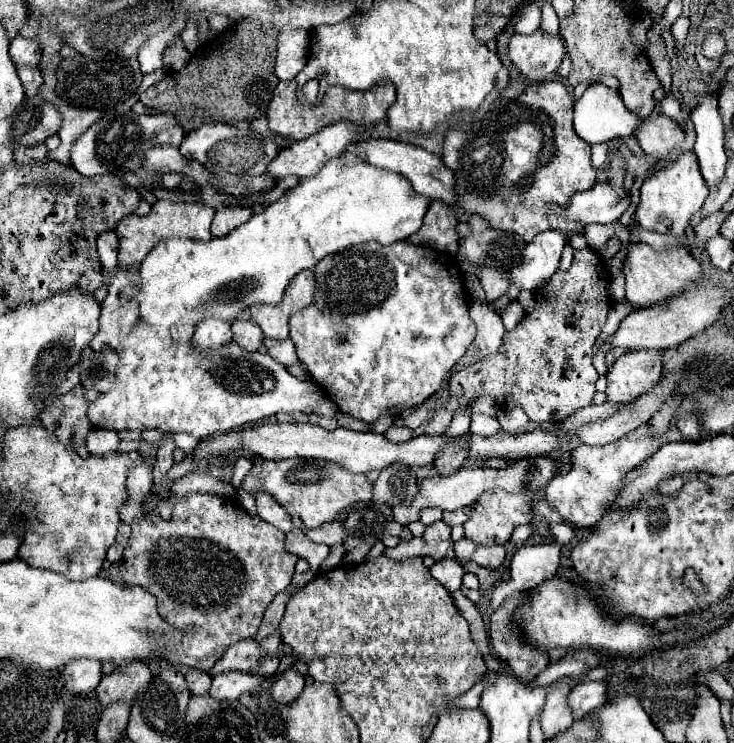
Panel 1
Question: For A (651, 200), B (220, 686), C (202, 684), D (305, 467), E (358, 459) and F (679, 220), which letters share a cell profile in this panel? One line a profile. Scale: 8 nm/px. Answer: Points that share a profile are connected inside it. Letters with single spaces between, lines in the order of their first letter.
A F
B
C
D
E

